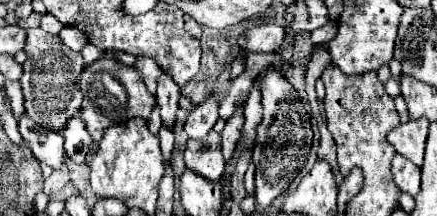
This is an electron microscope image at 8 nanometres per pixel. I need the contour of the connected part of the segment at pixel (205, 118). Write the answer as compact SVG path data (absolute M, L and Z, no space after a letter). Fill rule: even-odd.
M208 97L204 103L196 105L196 109L188 115L184 131L190 139L204 139L216 121L218 121L218 101L216 97Z

